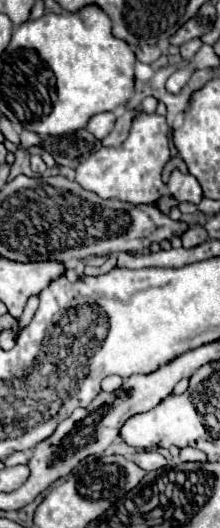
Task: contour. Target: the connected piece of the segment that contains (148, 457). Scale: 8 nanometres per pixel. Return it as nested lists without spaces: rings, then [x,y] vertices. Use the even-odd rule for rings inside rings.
[[[137,451],[133,455],[133,461],[145,471],[155,471],[155,469],[167,465],[165,457],[161,453],[155,453],[155,451]]]

